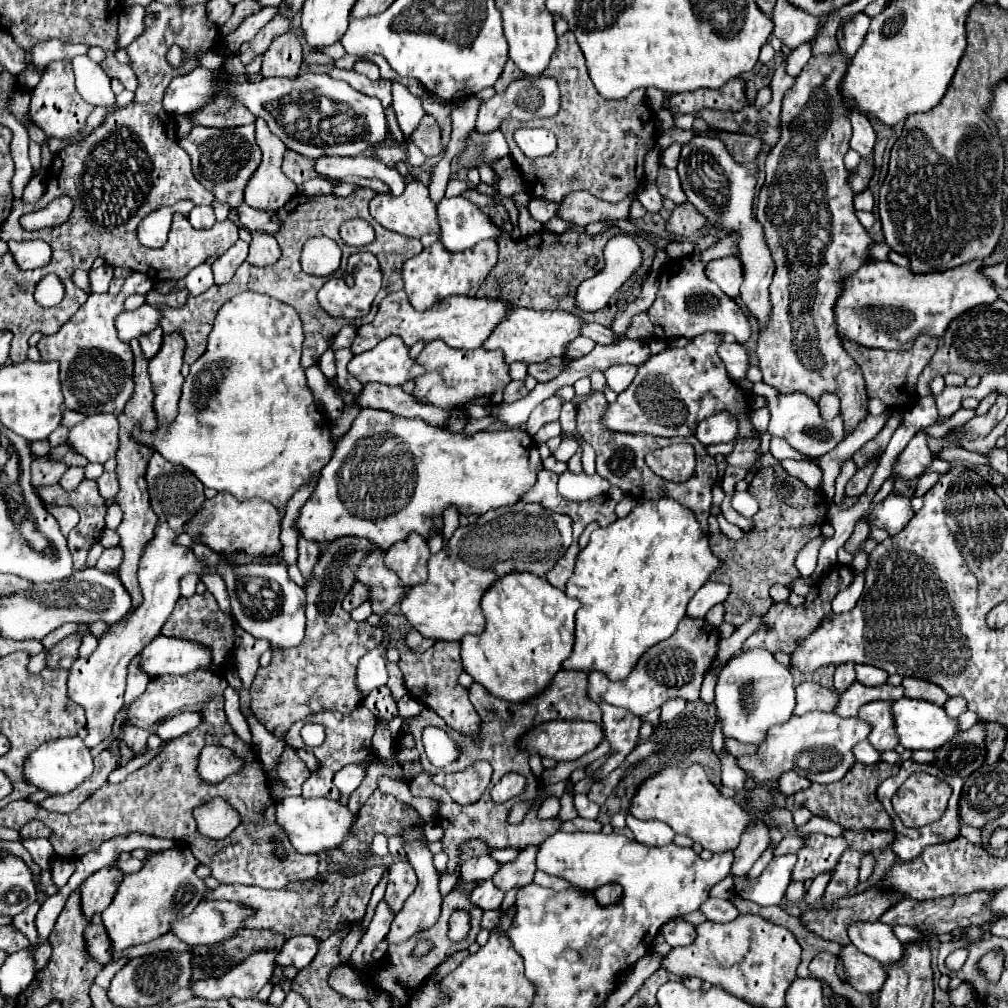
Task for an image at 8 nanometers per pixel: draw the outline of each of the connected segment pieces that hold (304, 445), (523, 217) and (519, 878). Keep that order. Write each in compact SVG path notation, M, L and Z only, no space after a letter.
M254 291L236 295L218 311L214 329L208 335L206 351L192 365L192 371L184 381L176 421L162 425L152 433L134 429L132 435L136 439L146 439L146 443L166 461L190 469L204 487L228 491L240 501L258 497L284 509L290 497L302 485L308 485L310 477L320 473L336 449L328 421L320 415L306 385L304 369L300 365L302 341L302 321L292 307Z
M522 207L522 209L520 209L520 217L518 217L518 227L520 227L522 237L526 237L526 235L532 235L532 233L544 229L544 223L536 221L536 219L530 215L528 207Z
M528 845L526 849L520 849L520 855L502 865L502 869L494 875L494 883L496 887L500 887L502 891L508 891L512 887L524 887L528 883L532 883L534 879L534 871L536 871L536 853L538 853L538 847L536 845Z

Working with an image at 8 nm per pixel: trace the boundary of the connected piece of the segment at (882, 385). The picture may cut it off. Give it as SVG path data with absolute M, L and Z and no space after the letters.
M918 337L918 341L914 343L910 351L880 351L880 349L866 349L860 345L852 345L850 341L846 341L844 349L860 365L866 379L868 395L882 399L892 409L900 409L900 407L910 405L916 399L916 391L914 391L916 379L926 367L926 363L930 361L930 357L934 355L936 343L938 339L934 337Z

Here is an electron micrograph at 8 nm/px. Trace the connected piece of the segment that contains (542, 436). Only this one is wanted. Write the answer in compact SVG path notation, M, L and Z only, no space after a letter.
M546 423L538 433L536 433L536 437L534 437L534 441L538 443L538 445L542 445L542 443L546 443L548 439L552 439L552 437L558 437L562 431L560 431L560 423Z

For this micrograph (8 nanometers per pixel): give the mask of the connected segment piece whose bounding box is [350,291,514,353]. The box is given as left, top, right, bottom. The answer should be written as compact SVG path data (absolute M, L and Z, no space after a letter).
M406 291L390 293L382 299L374 321L358 329L358 335L350 349L354 353L364 353L368 349L374 349L382 339L390 335L402 337L408 347L412 347L420 339L424 339L426 343L434 339L444 339L450 347L456 347L456 349L478 349L482 347L482 341L490 337L492 329L498 327L498 321L502 321L502 317L510 313L512 307L514 305L510 301L504 301L498 297L496 299L492 297L484 297L484 299L482 297L446 297L446 301L438 301L438 305L432 305L430 309L418 313L408 303Z

